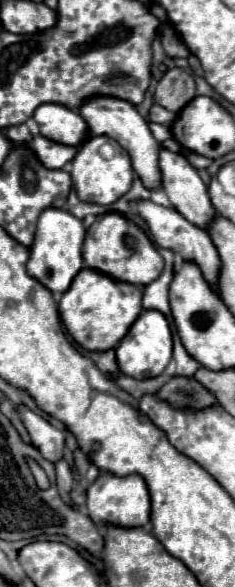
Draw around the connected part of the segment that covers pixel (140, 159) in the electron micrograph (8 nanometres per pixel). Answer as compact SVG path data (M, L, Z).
M92 96L92 98L86 98L82 102L78 112L86 120L86 124L90 126L92 134L108 136L108 138L116 140L130 154L132 168L142 178L144 186L154 188L160 184L160 170L158 170L158 148L160 148L160 144L152 136L148 122L138 114L138 110L130 102L120 100L120 98L112 98L112 96Z

